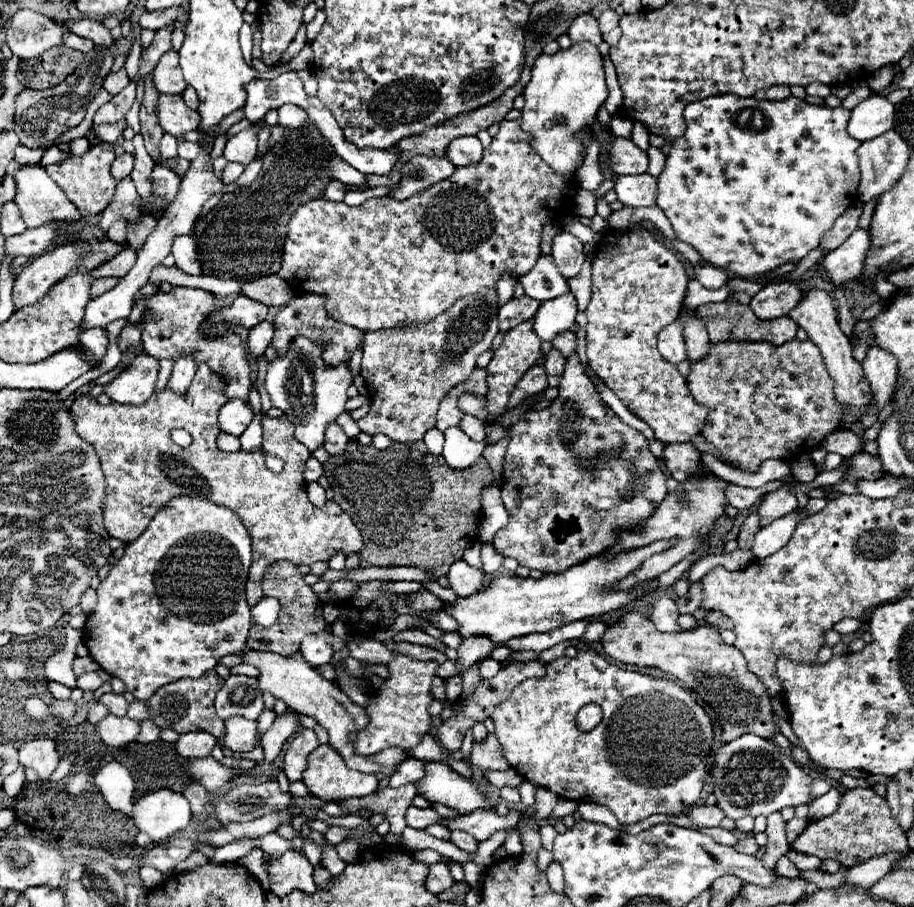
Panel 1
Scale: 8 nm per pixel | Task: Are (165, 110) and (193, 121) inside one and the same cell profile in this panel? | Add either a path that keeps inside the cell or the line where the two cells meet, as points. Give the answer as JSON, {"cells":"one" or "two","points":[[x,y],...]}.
{"cells":"one","points":[[165,112],[187,123]]}

